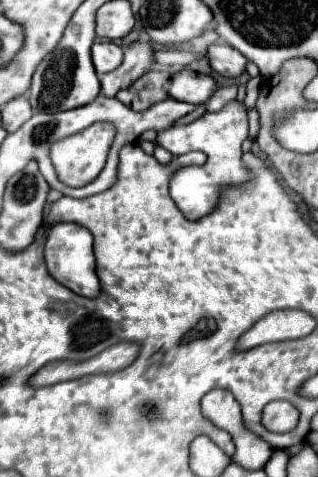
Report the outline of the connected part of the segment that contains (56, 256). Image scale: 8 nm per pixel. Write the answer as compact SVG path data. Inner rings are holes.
M55 224L48 232L44 259L49 274L69 290L73 290L79 296L95 298L99 294L99 280L95 274L95 256L93 253L93 241L91 232L79 224Z

